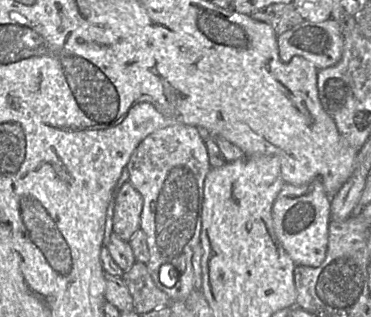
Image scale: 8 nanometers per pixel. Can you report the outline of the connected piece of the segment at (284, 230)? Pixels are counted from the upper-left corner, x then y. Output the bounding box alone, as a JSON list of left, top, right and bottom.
[272,179,331,265]

